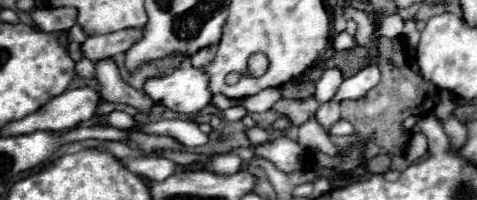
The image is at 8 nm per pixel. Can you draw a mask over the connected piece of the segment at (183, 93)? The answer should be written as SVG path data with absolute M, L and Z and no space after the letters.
M183 60L171 74L147 78L143 92L153 102L189 116L197 114L211 102L209 76L199 68L193 68L187 60Z

